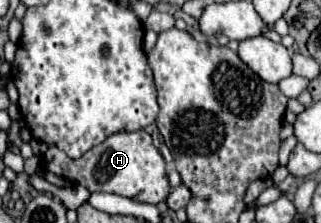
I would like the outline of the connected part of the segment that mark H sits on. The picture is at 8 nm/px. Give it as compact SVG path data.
M145 130L111 134L77 160L67 158L67 154L63 154L57 146L49 146L43 156L43 168L65 180L85 186L89 192L113 192L135 202L147 202L155 206L165 202L167 194L171 192L165 160Z

